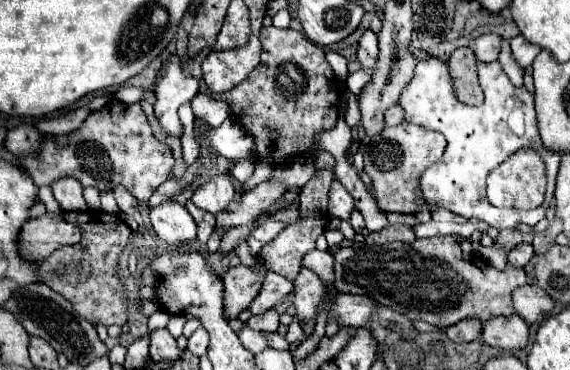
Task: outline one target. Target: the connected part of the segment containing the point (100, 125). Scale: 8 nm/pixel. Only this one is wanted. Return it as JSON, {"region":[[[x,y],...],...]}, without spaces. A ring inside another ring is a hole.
{"region":[[[112,100],[92,112],[80,130],[68,136],[44,136],[40,152],[36,156],[20,156],[20,164],[28,170],[34,184],[52,186],[54,180],[72,176],[84,186],[96,186],[98,190],[112,190],[116,184],[122,184],[134,198],[148,202],[154,190],[168,180],[176,160],[172,148],[154,138],[140,104]]]}

